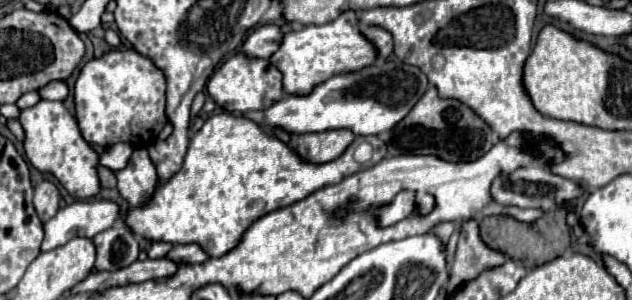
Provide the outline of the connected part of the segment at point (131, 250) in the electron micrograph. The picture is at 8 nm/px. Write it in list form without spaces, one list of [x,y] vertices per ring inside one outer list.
[[[111,227],[93,237],[97,247],[97,261],[95,269],[99,271],[117,271],[121,267],[131,265],[139,255],[139,243],[131,229]]]

